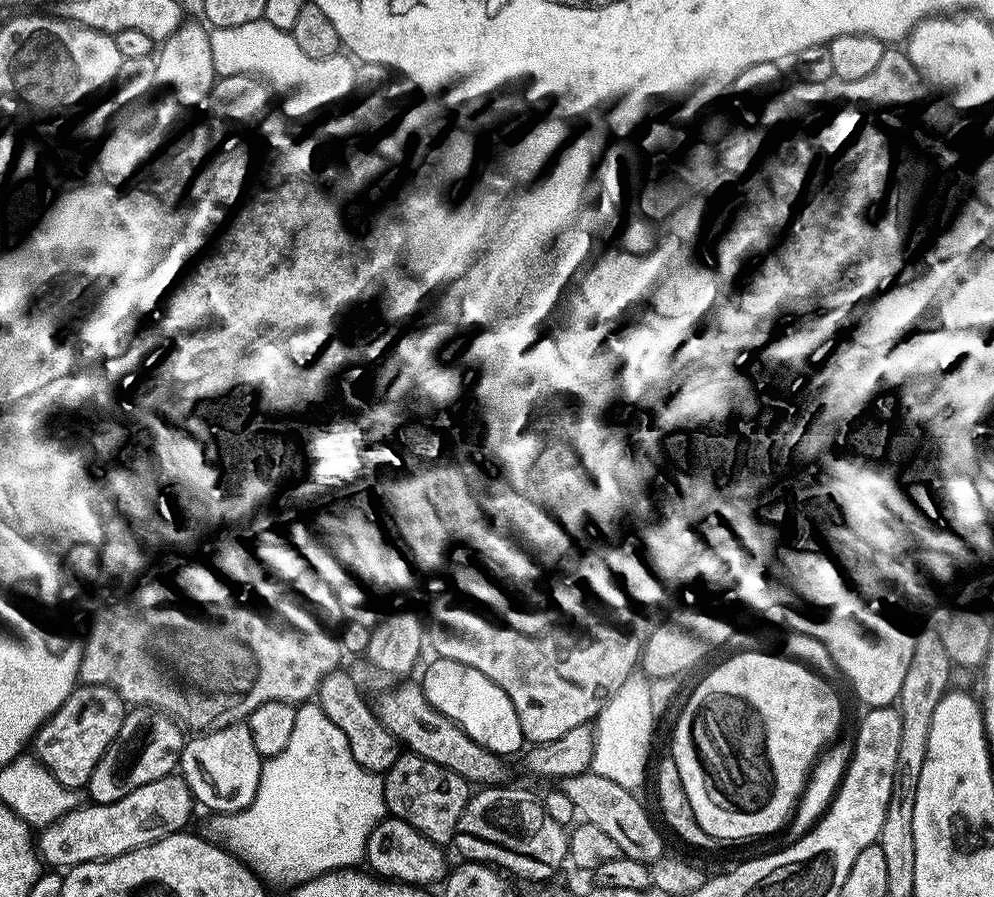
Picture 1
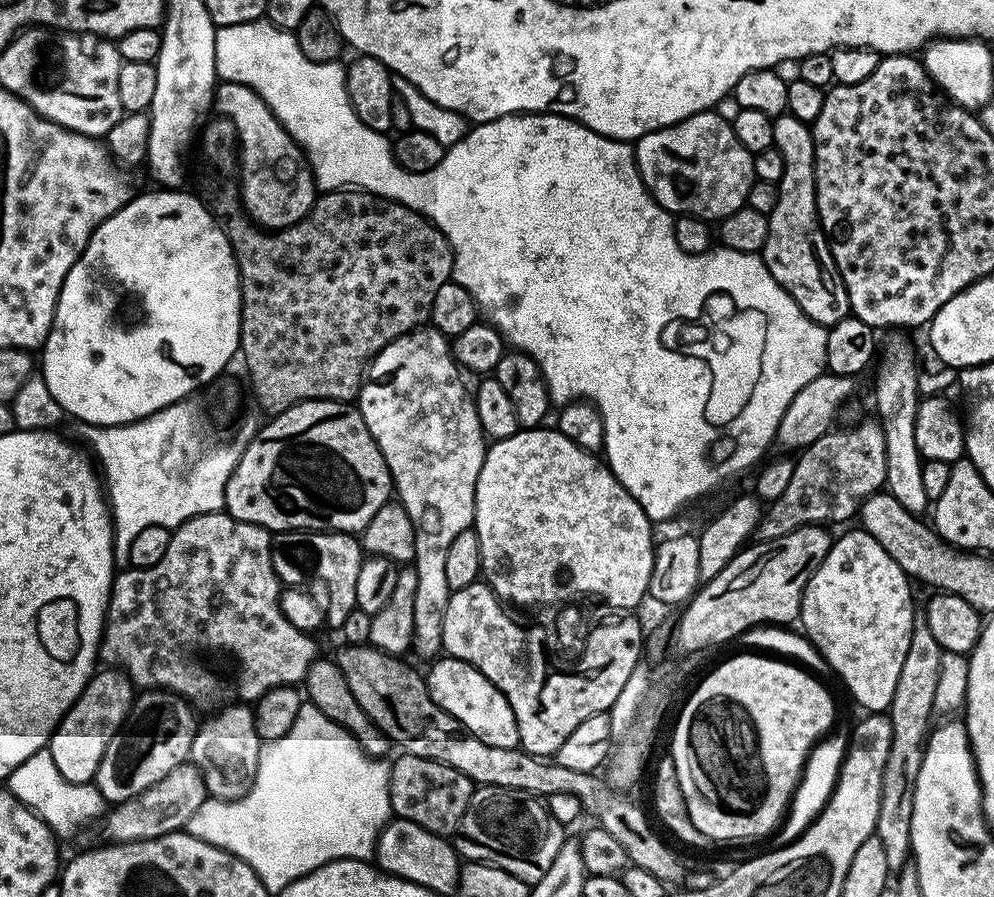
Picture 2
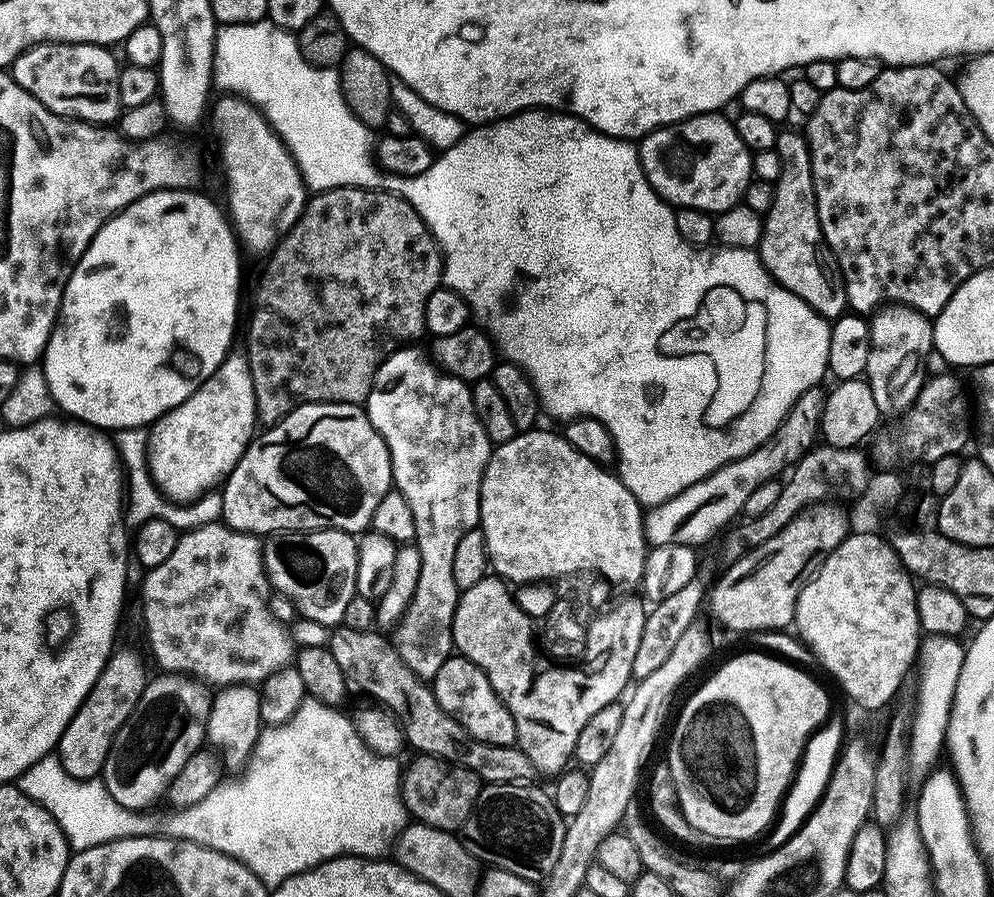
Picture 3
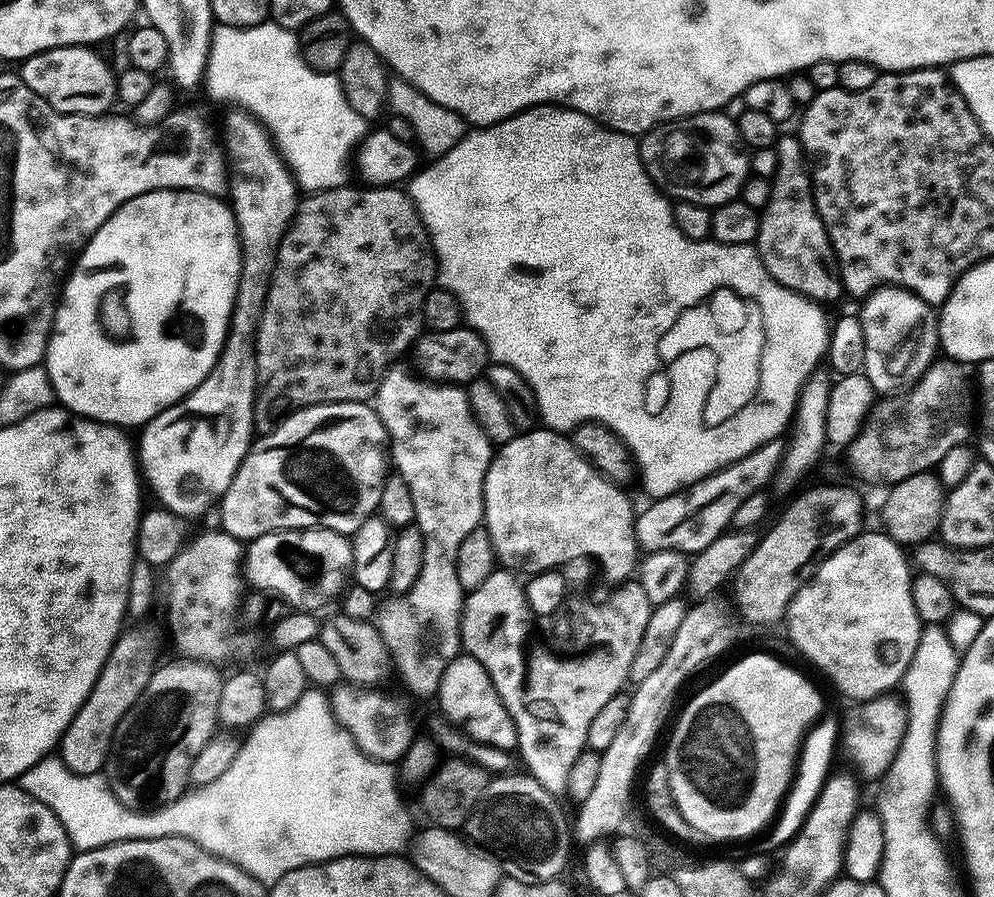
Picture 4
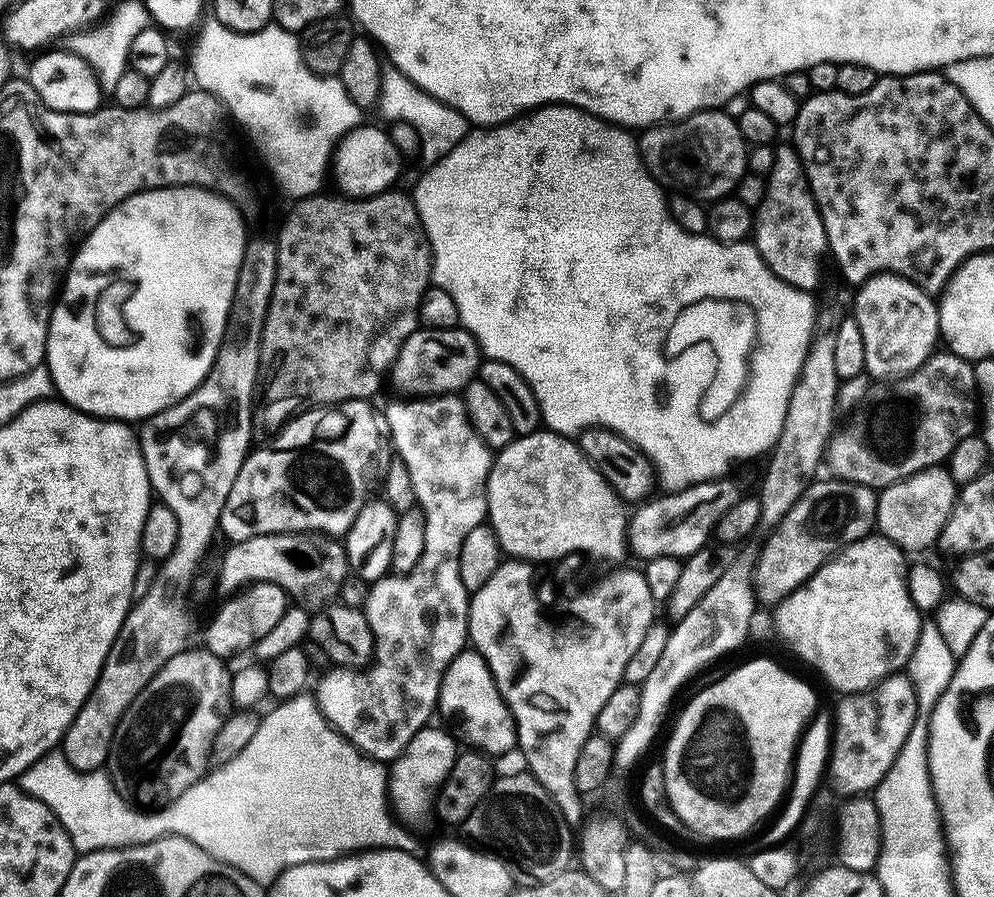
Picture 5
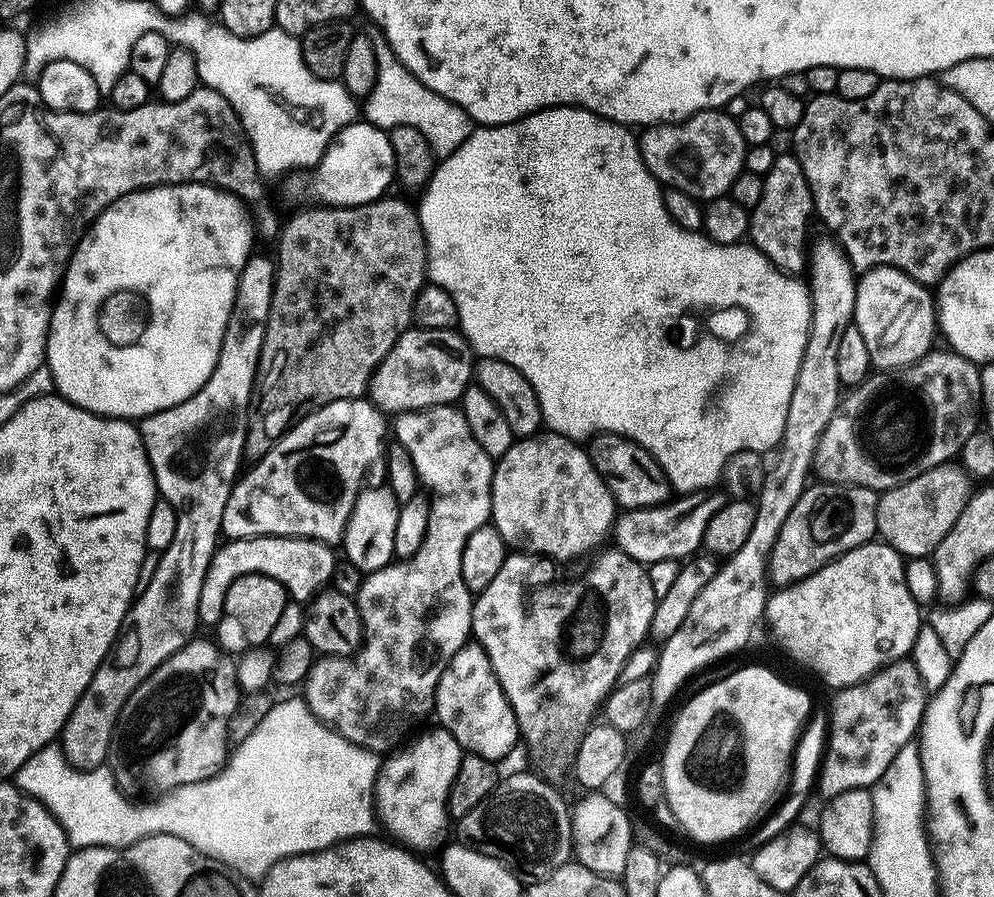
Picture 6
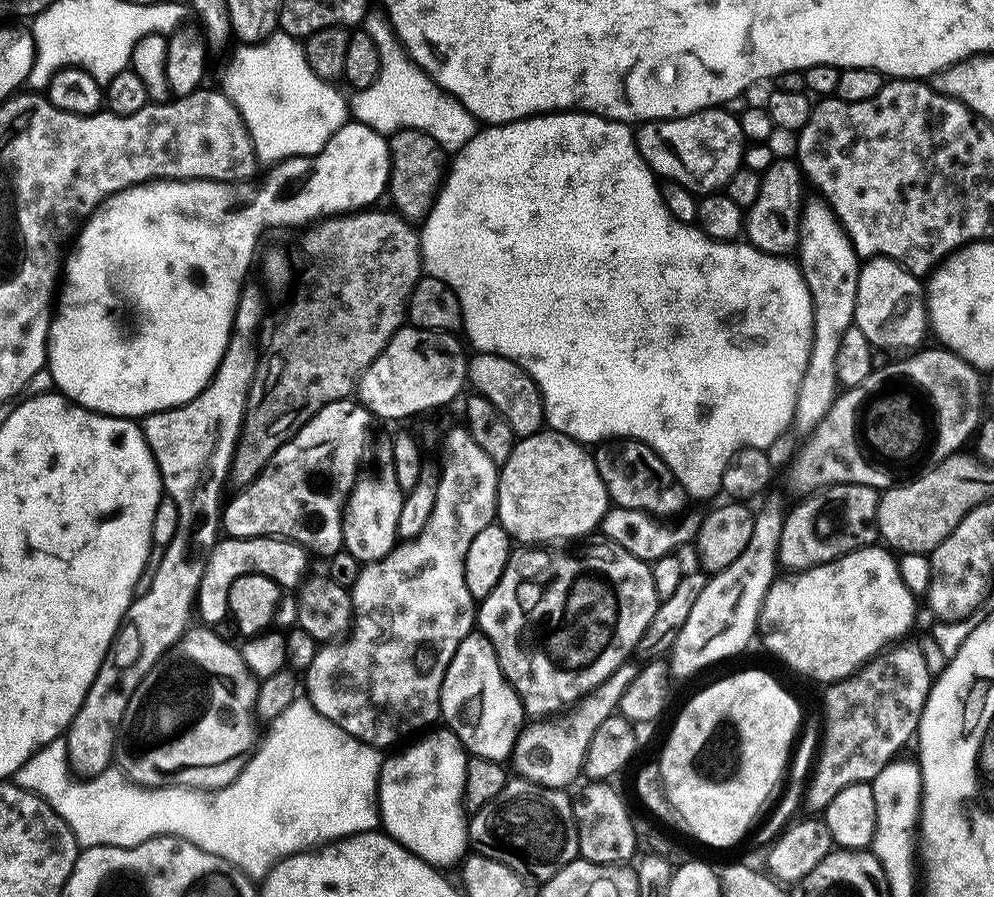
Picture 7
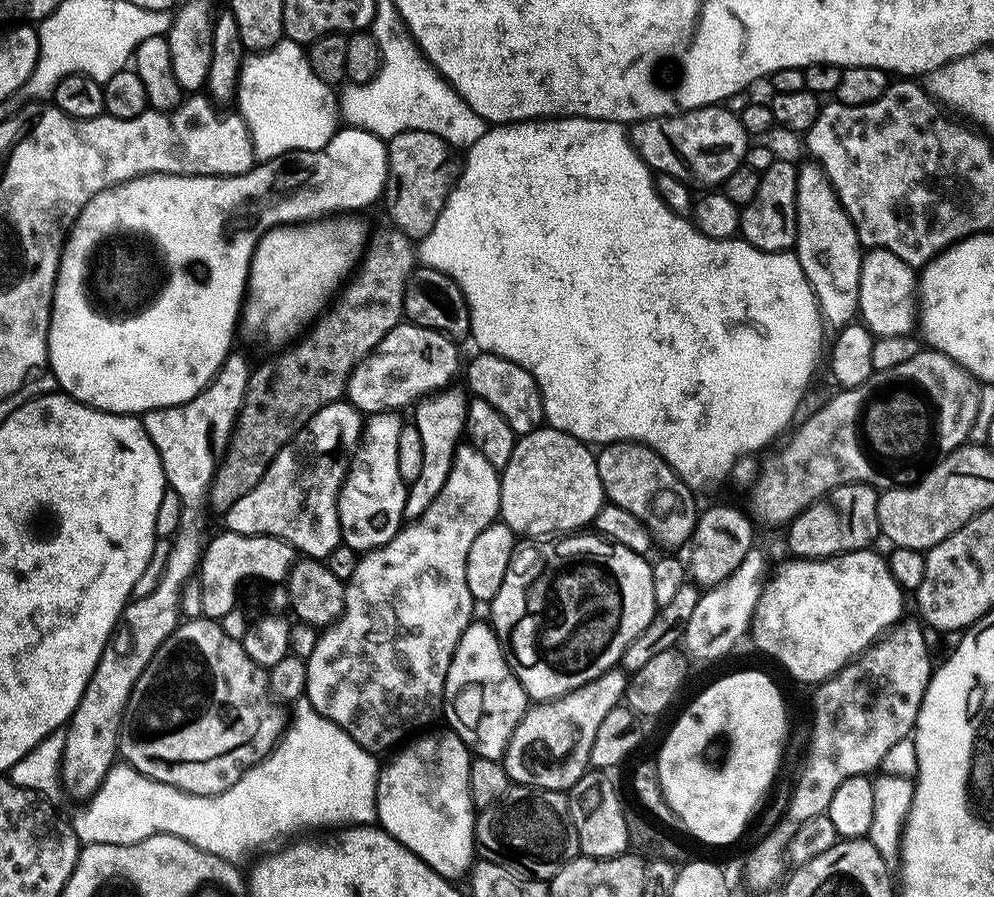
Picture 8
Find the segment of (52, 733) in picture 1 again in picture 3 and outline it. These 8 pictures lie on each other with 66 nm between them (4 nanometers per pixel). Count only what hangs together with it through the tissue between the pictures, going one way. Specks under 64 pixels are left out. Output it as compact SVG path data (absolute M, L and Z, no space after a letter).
M113 651L102 670L102 674L98 674L98 682L94 682L90 694L86 694L82 706L76 711L74 718L70 718L70 722L60 739L58 755L66 774L70 774L76 780L94 780L103 773L110 746L114 742L118 730L126 722L126 718L130 718L144 685L148 683L149 679L149 673L144 673L143 662L134 653Z

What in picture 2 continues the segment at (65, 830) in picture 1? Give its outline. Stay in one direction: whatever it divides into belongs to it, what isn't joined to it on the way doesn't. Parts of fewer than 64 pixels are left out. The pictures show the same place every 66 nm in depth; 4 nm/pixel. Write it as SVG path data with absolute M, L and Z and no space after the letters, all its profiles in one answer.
M184 761L140 796L113 805L101 823L103 839L109 843L132 843L138 840L153 840L155 837L165 836L166 833L181 831L187 827L190 818L207 798L201 772L189 761Z

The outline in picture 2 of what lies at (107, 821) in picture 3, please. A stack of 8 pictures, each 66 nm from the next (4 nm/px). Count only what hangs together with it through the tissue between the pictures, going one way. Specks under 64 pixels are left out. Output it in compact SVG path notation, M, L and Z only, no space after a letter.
M47 748L38 750L38 754L30 754L22 766L18 766L8 775L6 787L12 791L18 802L25 804L31 812L38 814L46 826L50 826L57 837L72 836L83 824L91 820L99 821L106 812L106 801L96 789L95 783L79 784L62 778L58 766L54 766L54 758Z

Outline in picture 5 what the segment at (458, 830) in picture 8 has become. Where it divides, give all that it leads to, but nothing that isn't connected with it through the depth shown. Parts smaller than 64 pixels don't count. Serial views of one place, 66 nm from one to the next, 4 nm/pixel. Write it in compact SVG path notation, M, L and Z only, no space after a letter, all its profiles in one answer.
M425 726L406 746L401 756L387 769L388 795L395 815L405 825L420 824L434 812L434 795L441 781L448 776L458 755L458 747L440 728Z

